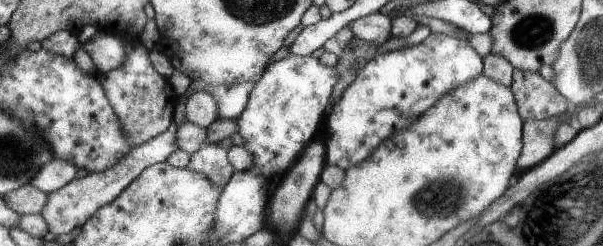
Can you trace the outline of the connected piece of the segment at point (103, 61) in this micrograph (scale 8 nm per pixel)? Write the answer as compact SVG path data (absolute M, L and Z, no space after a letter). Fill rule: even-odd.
M97 30L81 47L91 57L98 74L121 67L126 60L126 46L123 41L103 30Z

